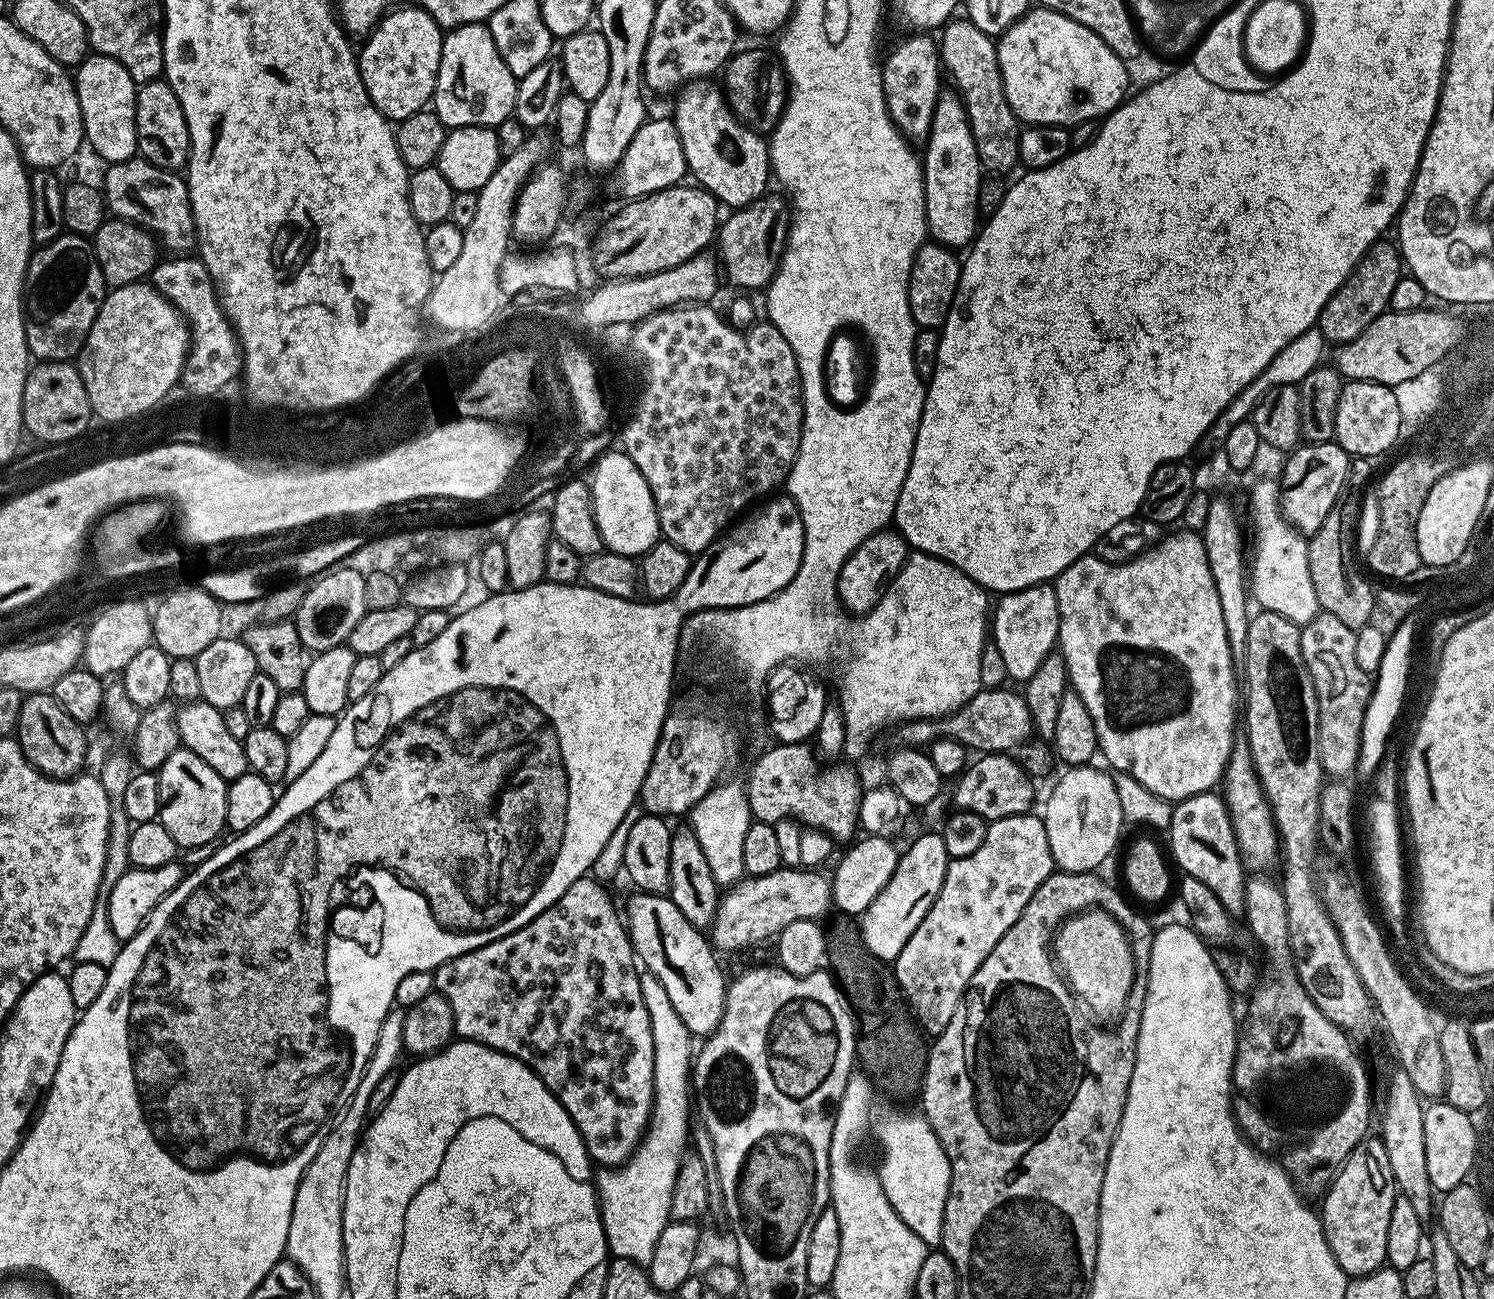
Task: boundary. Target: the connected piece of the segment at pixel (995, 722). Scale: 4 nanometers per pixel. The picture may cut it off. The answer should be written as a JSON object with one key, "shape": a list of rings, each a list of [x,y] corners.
{"shape":[[[1007,687],[977,692],[963,708],[940,719],[909,720],[903,725],[903,743],[908,746],[927,746],[933,740],[951,738],[976,754],[1008,754],[1033,735],[1032,715],[1019,691],[1007,692]]]}

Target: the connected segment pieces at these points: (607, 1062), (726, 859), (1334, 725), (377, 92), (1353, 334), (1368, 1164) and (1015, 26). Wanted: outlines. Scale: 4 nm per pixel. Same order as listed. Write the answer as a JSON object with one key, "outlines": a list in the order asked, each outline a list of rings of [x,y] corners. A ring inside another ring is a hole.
{"outlines":[[[[595,878],[575,880],[545,912],[538,914],[526,926],[498,938],[481,948],[475,948],[457,960],[448,960],[434,972],[434,988],[441,996],[450,1002],[450,1010],[454,1014],[455,1035],[461,1040],[472,1040],[476,1044],[484,1044],[504,1052],[514,1059],[520,1060],[526,1067],[539,1076],[540,1081],[551,1090],[556,1101],[564,1107],[566,1114],[574,1122],[580,1132],[588,1155],[600,1166],[619,1166],[632,1157],[633,1152],[640,1146],[641,1139],[648,1127],[652,1110],[652,1087],[654,1086],[654,1034],[650,1014],[642,1002],[640,989],[640,972],[638,960],[634,955],[632,941],[629,937],[625,921],[616,913],[612,900],[603,883]]],[[[717,783],[692,807],[690,827],[698,838],[698,846],[702,846],[702,854],[708,856],[710,874],[714,874],[717,885],[732,886],[746,876],[742,866],[742,845],[746,842],[746,830],[753,824],[754,817],[748,808],[745,785],[724,783]]],[[[1323,610],[1300,628],[1302,658],[1318,698],[1318,758],[1325,773],[1332,778],[1348,778],[1355,773],[1363,738],[1364,715],[1373,692],[1369,673],[1358,666],[1358,658],[1354,655],[1355,641],[1356,629],[1345,626],[1339,618],[1334,618],[1334,614]]],[[[400,6],[389,11],[368,33],[363,41],[364,49],[359,49],[358,52],[360,77],[366,86],[366,94],[388,121],[399,122],[410,118],[410,114],[421,111],[427,105],[424,103],[427,100],[429,103],[433,99],[444,38],[445,33],[442,31],[440,23],[426,9],[415,6],[409,6],[409,8]]],[[[1381,238],[1371,244],[1364,257],[1357,262],[1356,269],[1346,278],[1346,282],[1342,282],[1330,302],[1326,302],[1318,321],[1325,341],[1332,343],[1333,340],[1333,345],[1336,346],[1348,344],[1358,338],[1358,334],[1362,334],[1362,330],[1366,330],[1370,322],[1389,311],[1390,294],[1394,294],[1394,286],[1398,286],[1402,275],[1402,257],[1399,247],[1395,243],[1387,244],[1386,241],[1387,239]]],[[[1365,1138],[1346,1158],[1340,1172],[1332,1180],[1327,1192],[1323,1193],[1324,1212],[1322,1223],[1324,1237],[1345,1276],[1355,1278],[1369,1276],[1378,1268],[1385,1267],[1388,1255],[1386,1254],[1386,1230],[1390,1226],[1390,1210],[1394,1210],[1394,1202],[1398,1195],[1396,1179],[1390,1170],[1390,1158],[1386,1158],[1383,1139]]],[[[1033,7],[1016,20],[999,37],[996,45],[1000,77],[1004,83],[1004,93],[1017,120],[1025,125],[1059,124],[1073,126],[1083,120],[1103,118],[1120,107],[1128,88],[1129,65],[1121,60],[1094,30],[1074,22],[1061,12],[1049,8]]]]}

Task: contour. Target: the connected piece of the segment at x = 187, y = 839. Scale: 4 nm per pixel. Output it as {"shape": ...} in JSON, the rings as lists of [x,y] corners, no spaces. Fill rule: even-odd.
{"shape":[[[186,747],[177,748],[164,765],[158,769],[160,777],[160,815],[162,826],[170,830],[177,849],[187,850],[202,846],[214,837],[221,835],[226,828],[226,798],[228,784],[198,754]]]}

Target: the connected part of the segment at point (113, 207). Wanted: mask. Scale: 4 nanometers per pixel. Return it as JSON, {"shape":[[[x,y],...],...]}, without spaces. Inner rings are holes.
{"shape":[[[141,156],[111,164],[106,170],[102,191],[105,205],[113,217],[131,220],[152,231],[161,245],[170,250],[195,247],[196,224],[189,204],[187,181],[179,173],[154,167]]]}

